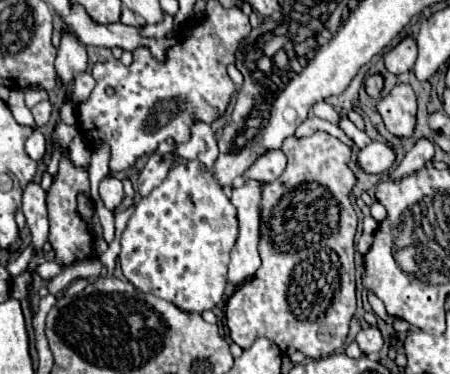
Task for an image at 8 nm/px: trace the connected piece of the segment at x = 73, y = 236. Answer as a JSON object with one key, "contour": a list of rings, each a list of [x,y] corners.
{"contour":[[[67,154],[63,156],[61,164],[59,164],[59,174],[51,186],[51,190],[47,192],[47,206],[49,206],[49,244],[55,250],[55,260],[61,262],[63,266],[69,266],[77,260],[85,260],[93,256],[93,236],[89,234],[85,222],[81,220],[79,212],[77,212],[77,194],[85,190],[89,192],[89,178],[87,178],[87,170],[85,168],[75,168]]]}

